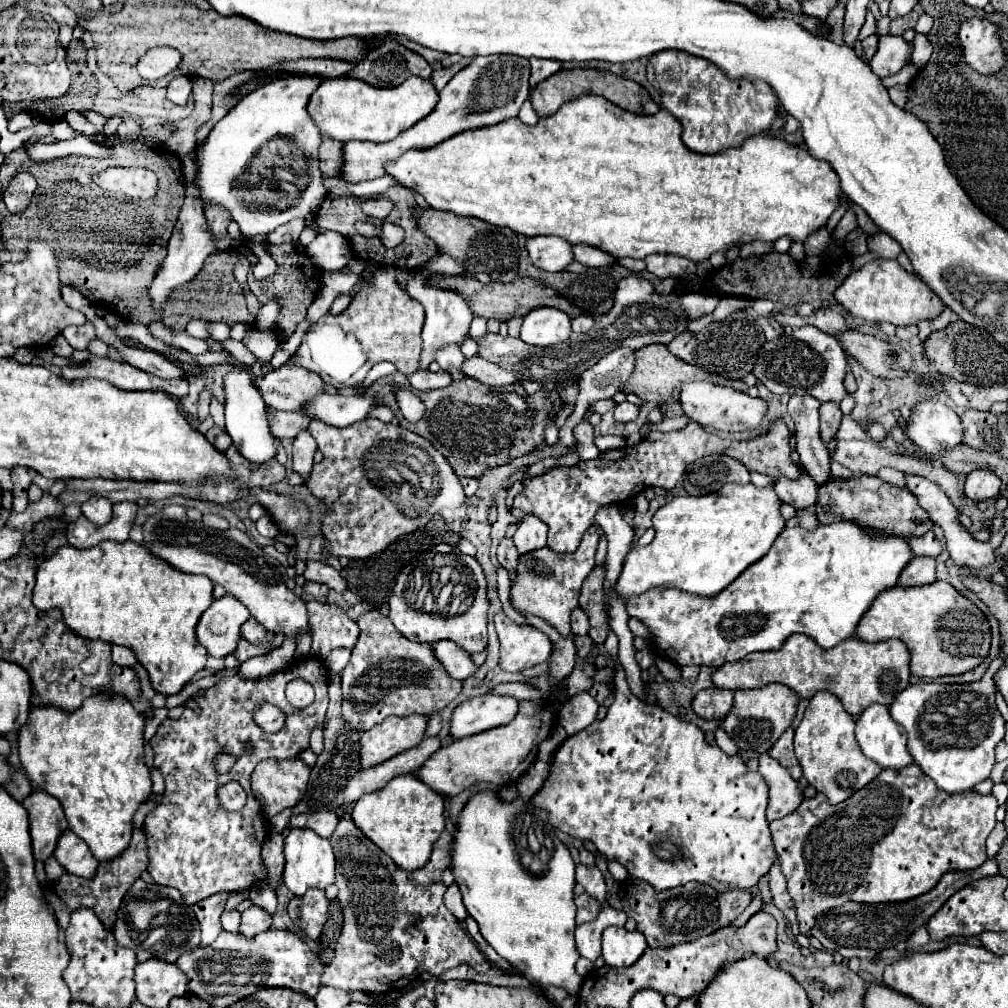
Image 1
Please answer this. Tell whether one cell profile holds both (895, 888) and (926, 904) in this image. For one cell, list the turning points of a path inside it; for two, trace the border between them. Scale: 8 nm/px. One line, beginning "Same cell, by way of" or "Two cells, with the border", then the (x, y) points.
Two cells, with the border (844, 905), (850, 902), (874, 905), (908, 901), (934, 889), (945, 873), (969, 870)

